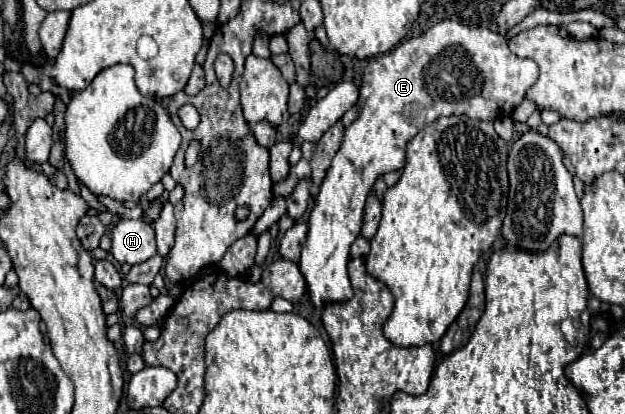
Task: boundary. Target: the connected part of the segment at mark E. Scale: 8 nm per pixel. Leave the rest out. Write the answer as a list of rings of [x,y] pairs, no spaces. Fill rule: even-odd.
[[[455,20],[437,22],[419,38],[401,42],[391,52],[375,56],[367,62],[363,82],[359,88],[361,96],[357,100],[361,114],[347,128],[341,148],[335,154],[327,170],[327,176],[319,188],[315,206],[309,216],[307,242],[299,260],[299,270],[307,282],[309,302],[313,304],[317,312],[321,312],[327,304],[345,302],[353,298],[353,290],[351,290],[351,282],[347,274],[347,262],[349,262],[349,248],[361,232],[365,198],[371,192],[377,176],[389,170],[399,170],[405,164],[407,142],[443,114],[445,116],[469,116],[469,118],[487,120],[487,122],[493,122],[499,116],[509,116],[513,108],[521,104],[527,88],[533,86],[535,80],[537,80],[537,64],[533,64],[533,60],[513,56],[513,52],[509,52],[505,36],[501,36],[499,32],[491,32],[489,28],[467,26]]]

